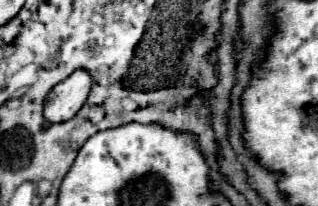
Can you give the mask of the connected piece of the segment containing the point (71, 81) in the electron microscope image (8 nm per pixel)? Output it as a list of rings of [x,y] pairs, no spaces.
[[[76,70],[66,80],[58,82],[44,102],[44,118],[52,124],[70,120],[86,102],[92,78],[86,70]]]

